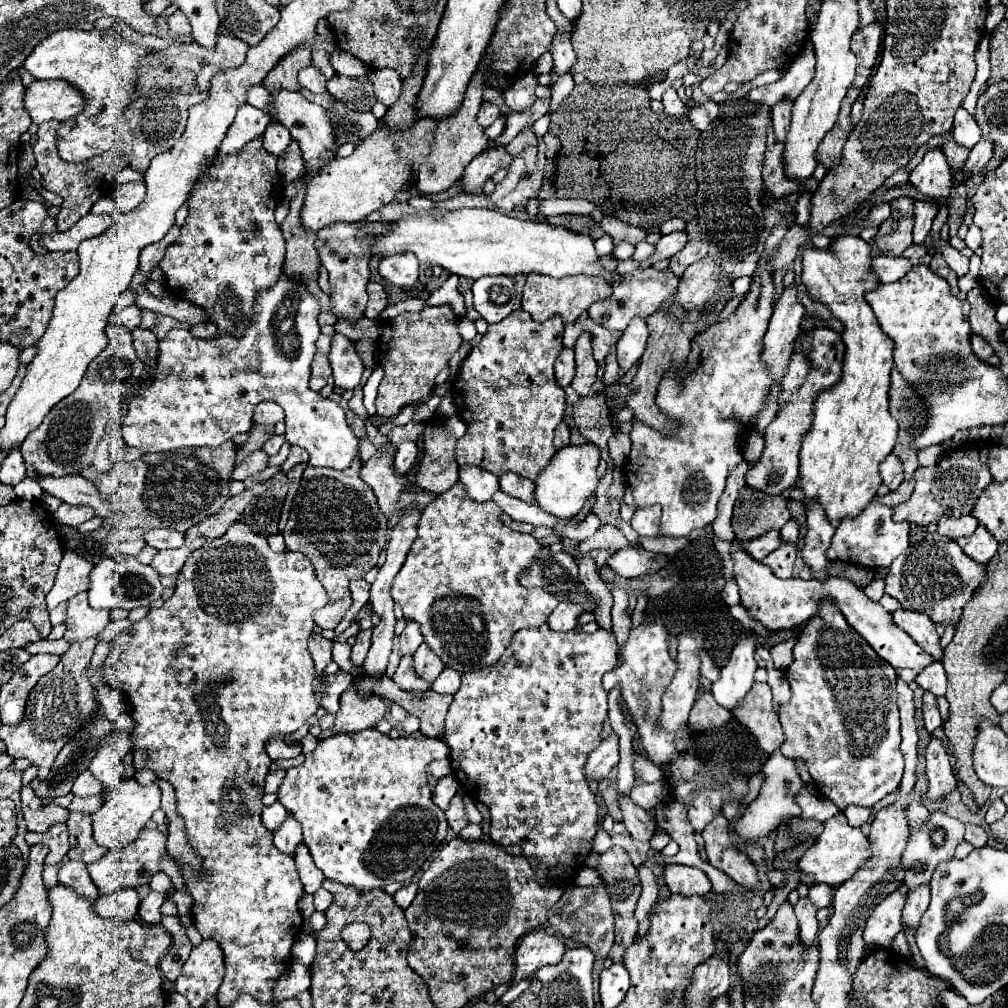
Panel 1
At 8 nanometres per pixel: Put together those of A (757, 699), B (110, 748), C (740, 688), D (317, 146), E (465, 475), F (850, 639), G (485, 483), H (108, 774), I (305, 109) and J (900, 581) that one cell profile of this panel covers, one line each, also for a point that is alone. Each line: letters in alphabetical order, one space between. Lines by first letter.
A
B H
C
D I
E G
F
J

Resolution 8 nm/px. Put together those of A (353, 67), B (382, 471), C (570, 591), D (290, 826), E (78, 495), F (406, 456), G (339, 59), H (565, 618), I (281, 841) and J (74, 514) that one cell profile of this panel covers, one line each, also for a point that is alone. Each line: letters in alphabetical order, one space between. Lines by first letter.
A G
B
C
D I
E
F
H
J

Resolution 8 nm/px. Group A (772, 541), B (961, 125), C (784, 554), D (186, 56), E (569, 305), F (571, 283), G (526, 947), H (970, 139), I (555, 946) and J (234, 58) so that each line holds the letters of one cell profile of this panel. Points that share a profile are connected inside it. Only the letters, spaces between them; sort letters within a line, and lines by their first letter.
A
B H
C
D J
E F
G I

